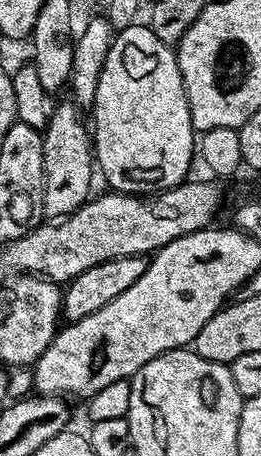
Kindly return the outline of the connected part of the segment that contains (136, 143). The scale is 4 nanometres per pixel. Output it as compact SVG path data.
M135 22L129 24L127 28L121 29L115 35L114 41L110 44L108 50L108 58L104 62L104 70L100 70L100 82L96 86L96 98L94 99L94 107L92 109L94 115L94 128L92 124L92 152L96 157L97 167L100 169L100 176L107 180L113 191L123 194L157 194L168 188L175 188L177 184L183 183L187 179L186 171L190 168L190 163L196 160L196 133L192 126L192 118L190 117L190 107L188 106L188 98L184 90L184 82L180 74L180 66L175 49L171 45L160 42L160 38L156 38L156 34L152 34L152 30L145 23Z

